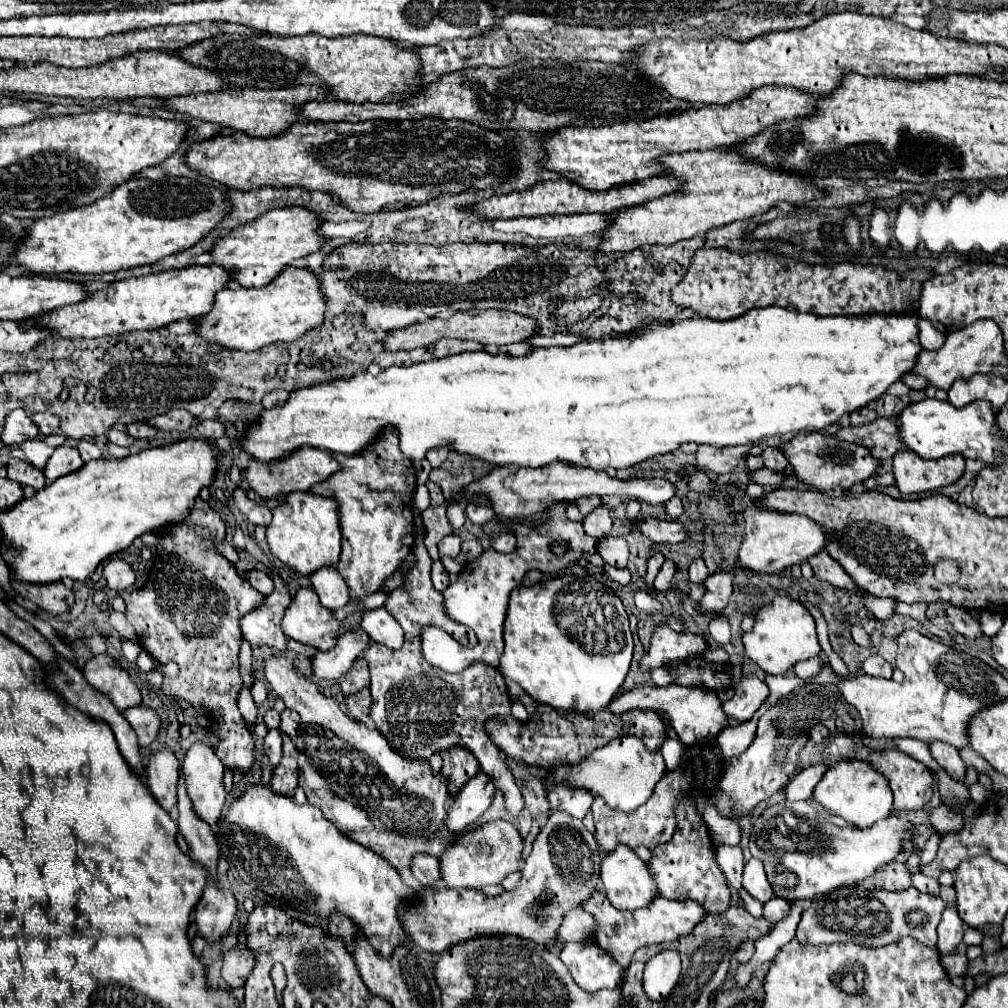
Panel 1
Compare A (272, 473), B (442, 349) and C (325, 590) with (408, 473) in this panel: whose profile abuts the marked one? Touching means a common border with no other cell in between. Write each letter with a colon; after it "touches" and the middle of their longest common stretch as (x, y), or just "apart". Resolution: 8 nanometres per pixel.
A: touches (331, 474)
B: apart
C: touches (344, 580)

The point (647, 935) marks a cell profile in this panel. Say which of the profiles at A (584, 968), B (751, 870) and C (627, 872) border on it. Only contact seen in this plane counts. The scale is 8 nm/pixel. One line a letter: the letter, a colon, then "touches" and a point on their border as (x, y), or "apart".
A: touches (612, 957)
B: apart
C: touches (625, 910)

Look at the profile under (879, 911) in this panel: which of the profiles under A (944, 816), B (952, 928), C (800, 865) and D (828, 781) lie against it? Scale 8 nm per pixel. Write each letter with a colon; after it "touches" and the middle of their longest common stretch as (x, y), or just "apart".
A: apart
B: touches (938, 925)
C: touches (833, 890)
D: apart

